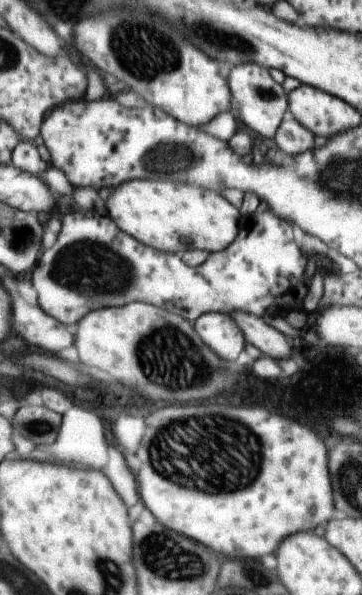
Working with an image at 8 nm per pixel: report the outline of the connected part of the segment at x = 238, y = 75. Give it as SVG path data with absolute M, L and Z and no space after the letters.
M254 63L237 65L228 71L228 75L229 89L238 103L238 119L241 120L241 126L262 137L272 137L276 134L278 126L282 122L282 115L286 111L286 95L282 91L282 87L270 79L270 75L264 67L258 67Z

